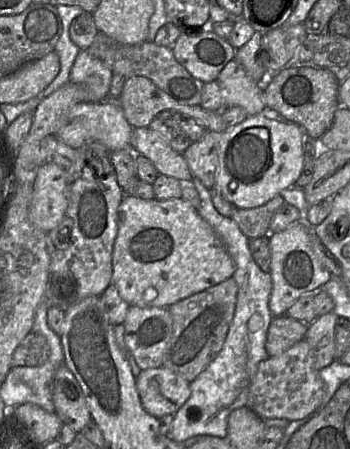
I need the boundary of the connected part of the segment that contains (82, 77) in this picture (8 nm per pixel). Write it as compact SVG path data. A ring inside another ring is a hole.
M82 49L71 68L70 81L88 90L90 102L101 102L109 98L112 76L101 60Z

